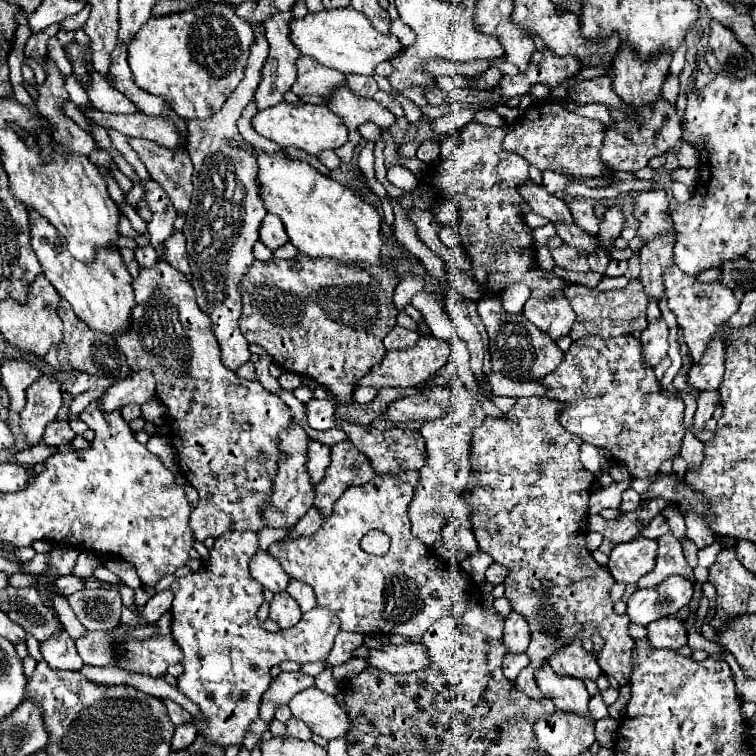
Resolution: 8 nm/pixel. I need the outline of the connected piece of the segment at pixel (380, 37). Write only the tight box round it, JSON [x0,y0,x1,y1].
[291,7,403,75]

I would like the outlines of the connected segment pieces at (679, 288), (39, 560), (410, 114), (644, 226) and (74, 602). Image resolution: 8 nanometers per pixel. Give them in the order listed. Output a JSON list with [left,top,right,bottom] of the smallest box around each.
[[663,265,733,363],[23,555,47,575],[395,95,423,123],[633,189,675,241],[67,589,121,631]]

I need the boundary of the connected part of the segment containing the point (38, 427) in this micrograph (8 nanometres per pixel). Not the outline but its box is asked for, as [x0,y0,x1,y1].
[19,375,63,447]

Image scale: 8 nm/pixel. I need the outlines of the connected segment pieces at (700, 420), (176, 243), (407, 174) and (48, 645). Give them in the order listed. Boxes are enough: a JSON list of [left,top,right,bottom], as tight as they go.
[[693,391,719,431],[165,233,191,283],[389,167,419,191],[41,631,83,671]]

